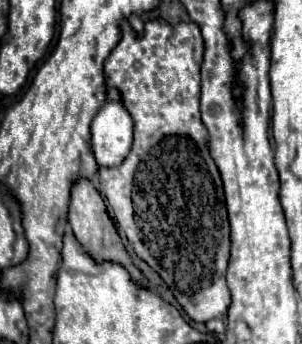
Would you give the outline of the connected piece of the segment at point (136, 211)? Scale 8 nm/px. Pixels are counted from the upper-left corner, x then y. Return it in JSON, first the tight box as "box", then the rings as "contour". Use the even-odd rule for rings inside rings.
{"box":[99,19,231,323],"contour":[[[163,19],[147,21],[141,37],[137,37],[129,21],[121,21],[119,27],[121,39],[115,51],[105,59],[103,71],[105,83],[121,93],[121,103],[133,119],[135,137],[133,147],[121,165],[99,169],[101,193],[105,193],[115,213],[115,221],[125,231],[133,251],[161,275],[193,321],[207,323],[221,317],[231,303],[231,293],[225,281],[231,239],[221,175],[209,155],[207,129],[199,115],[203,37],[195,23],[179,23],[173,27]]]}

